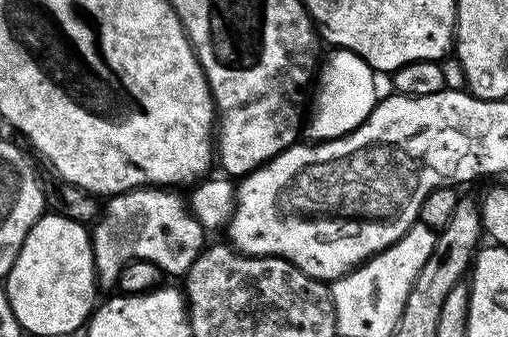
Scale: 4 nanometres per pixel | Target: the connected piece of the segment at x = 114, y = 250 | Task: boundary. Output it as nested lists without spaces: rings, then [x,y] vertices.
[[[143,188],[141,190],[130,190],[127,194],[116,194],[105,203],[104,209],[99,213],[92,226],[92,241],[94,244],[94,272],[96,281],[103,291],[113,291],[120,280],[120,272],[133,262],[148,260],[162,269],[163,275],[178,274],[185,276],[188,268],[200,256],[207,245],[207,235],[202,225],[194,219],[193,214],[185,197],[178,195],[170,188]]]

